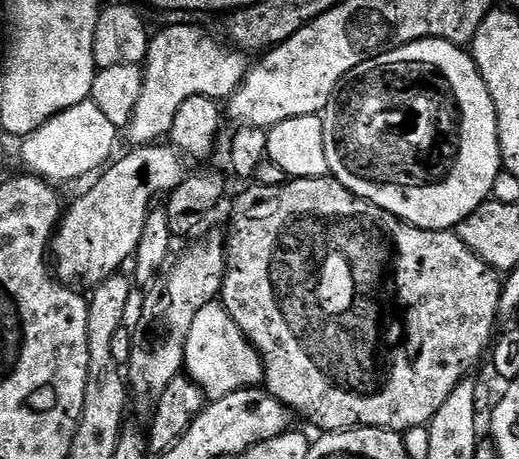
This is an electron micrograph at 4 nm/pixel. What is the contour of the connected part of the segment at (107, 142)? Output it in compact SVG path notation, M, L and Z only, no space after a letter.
M91 98L81 101L75 108L65 109L63 113L56 114L47 124L41 125L35 132L22 139L20 146L21 156L26 165L24 167L38 177L55 184L83 178L97 169L100 171L112 159L111 154L115 148L117 134L119 134L119 128L107 119Z

